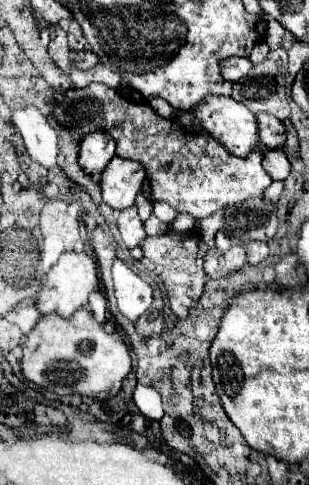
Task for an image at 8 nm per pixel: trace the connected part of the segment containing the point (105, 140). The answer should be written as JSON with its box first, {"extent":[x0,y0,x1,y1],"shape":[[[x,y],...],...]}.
{"extent":[79,131,117,177],"shape":[[[107,131],[89,133],[89,137],[81,141],[81,149],[79,149],[81,167],[93,177],[99,175],[115,155],[115,145],[117,145],[115,139]]]}

